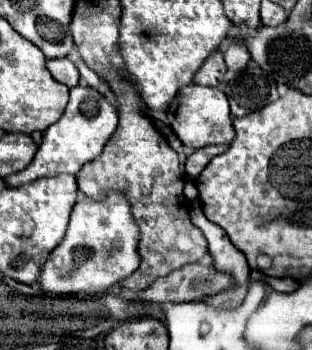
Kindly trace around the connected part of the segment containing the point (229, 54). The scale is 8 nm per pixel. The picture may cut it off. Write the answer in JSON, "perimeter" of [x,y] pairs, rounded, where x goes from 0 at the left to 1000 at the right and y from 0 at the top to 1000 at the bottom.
{"perimeter":[[[737,129],[718,146],[718,174],[737,203],[776,203],[788,191],[788,180],[801,174],[801,151],[776,129]]]}

